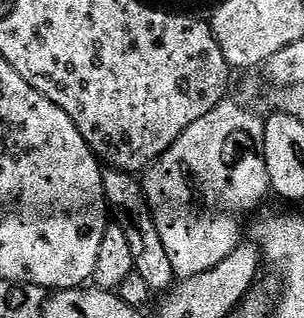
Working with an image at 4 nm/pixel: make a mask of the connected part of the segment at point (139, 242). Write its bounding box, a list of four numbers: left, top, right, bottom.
[102,168,176,292]

